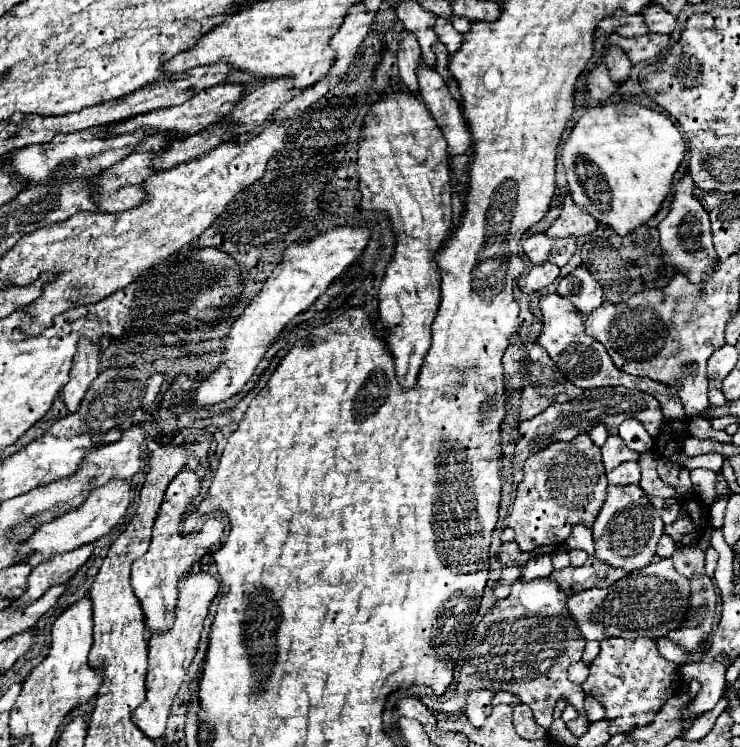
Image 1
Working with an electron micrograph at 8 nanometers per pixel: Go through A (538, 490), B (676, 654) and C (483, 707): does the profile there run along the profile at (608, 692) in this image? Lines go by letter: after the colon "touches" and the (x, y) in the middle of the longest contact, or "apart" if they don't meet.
A: apart
B: touches (664, 657)
C: apart

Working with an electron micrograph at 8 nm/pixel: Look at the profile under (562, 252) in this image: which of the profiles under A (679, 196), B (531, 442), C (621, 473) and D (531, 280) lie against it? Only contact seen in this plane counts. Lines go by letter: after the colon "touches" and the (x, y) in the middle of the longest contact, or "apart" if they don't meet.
A: apart
B: apart
C: apart
D: touches (548, 261)

